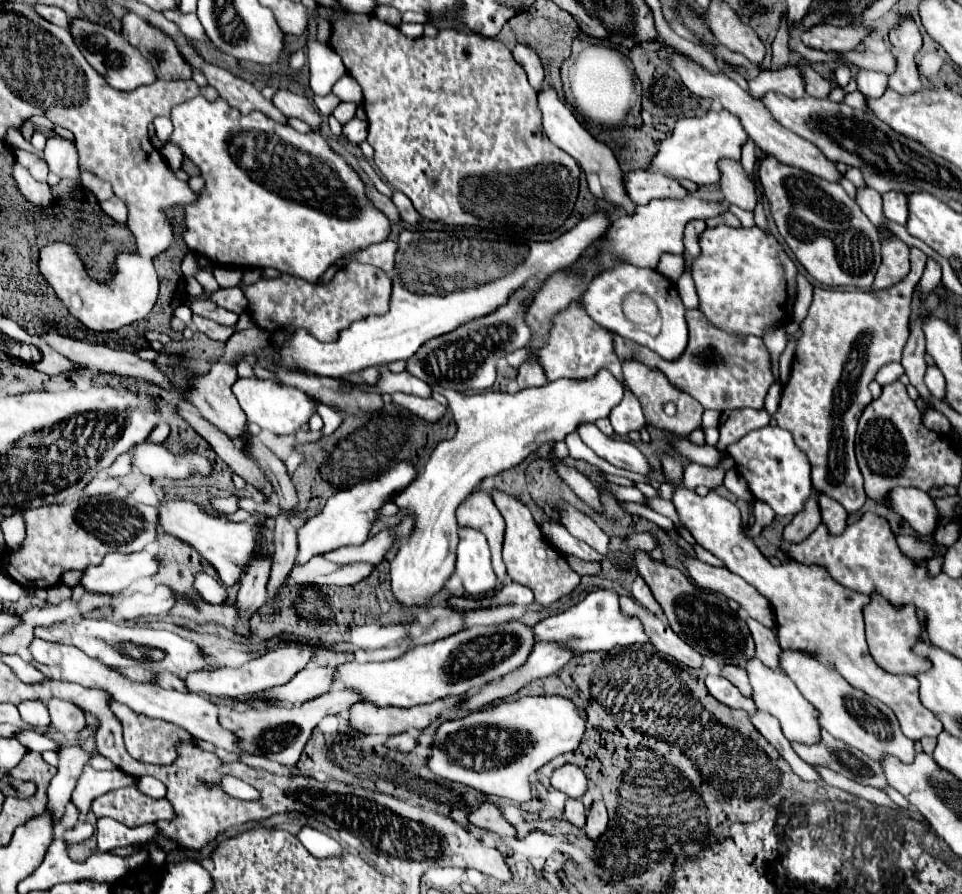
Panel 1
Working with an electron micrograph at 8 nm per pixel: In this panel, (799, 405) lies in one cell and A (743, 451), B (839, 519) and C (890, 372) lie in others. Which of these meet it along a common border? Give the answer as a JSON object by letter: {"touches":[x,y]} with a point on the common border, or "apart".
{"A":{"touches":[802,450]},"B":{"touches":[834,500]},"C":{"touches":[884,365]}}

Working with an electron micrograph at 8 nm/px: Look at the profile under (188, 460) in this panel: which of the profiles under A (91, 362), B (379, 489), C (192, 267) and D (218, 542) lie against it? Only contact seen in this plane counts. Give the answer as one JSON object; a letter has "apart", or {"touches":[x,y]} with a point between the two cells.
{"A":"apart","B":"apart","C":"apart","D":"apart"}

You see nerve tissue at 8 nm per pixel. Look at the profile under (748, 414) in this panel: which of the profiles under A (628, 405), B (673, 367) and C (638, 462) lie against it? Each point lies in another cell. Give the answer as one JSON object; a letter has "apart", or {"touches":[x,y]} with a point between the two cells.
{"A":"apart","B":{"touches":[741,407]},"C":"apart"}

